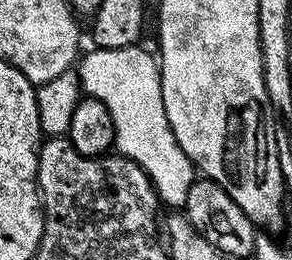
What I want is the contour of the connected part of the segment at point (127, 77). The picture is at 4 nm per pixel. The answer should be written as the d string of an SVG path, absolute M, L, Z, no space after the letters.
M136 44L120 50L92 49L92 54L84 53L78 63L79 78L75 75L76 71L70 69L61 72L61 76L53 76L53 80L38 83L35 92L37 116L47 138L64 137L69 124L73 124L73 111L81 97L80 82L83 85L82 93L86 97L101 100L101 104L109 108L115 129L114 149L148 172L160 170L159 175L154 175L153 181L162 205L171 206L167 208L183 208L187 205L188 184L196 181L197 174L191 168L187 168L187 171L179 170L181 155L165 116L159 66L156 59L149 58L141 47L142 45Z

